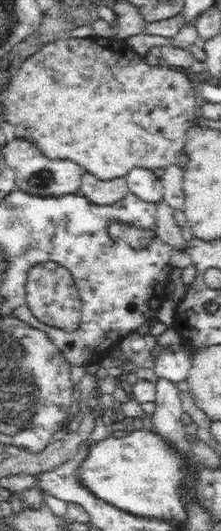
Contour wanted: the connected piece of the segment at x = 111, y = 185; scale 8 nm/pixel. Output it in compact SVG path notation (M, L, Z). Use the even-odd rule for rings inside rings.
M84 173L78 193L96 205L112 205L130 192L124 177L102 181L90 173Z

